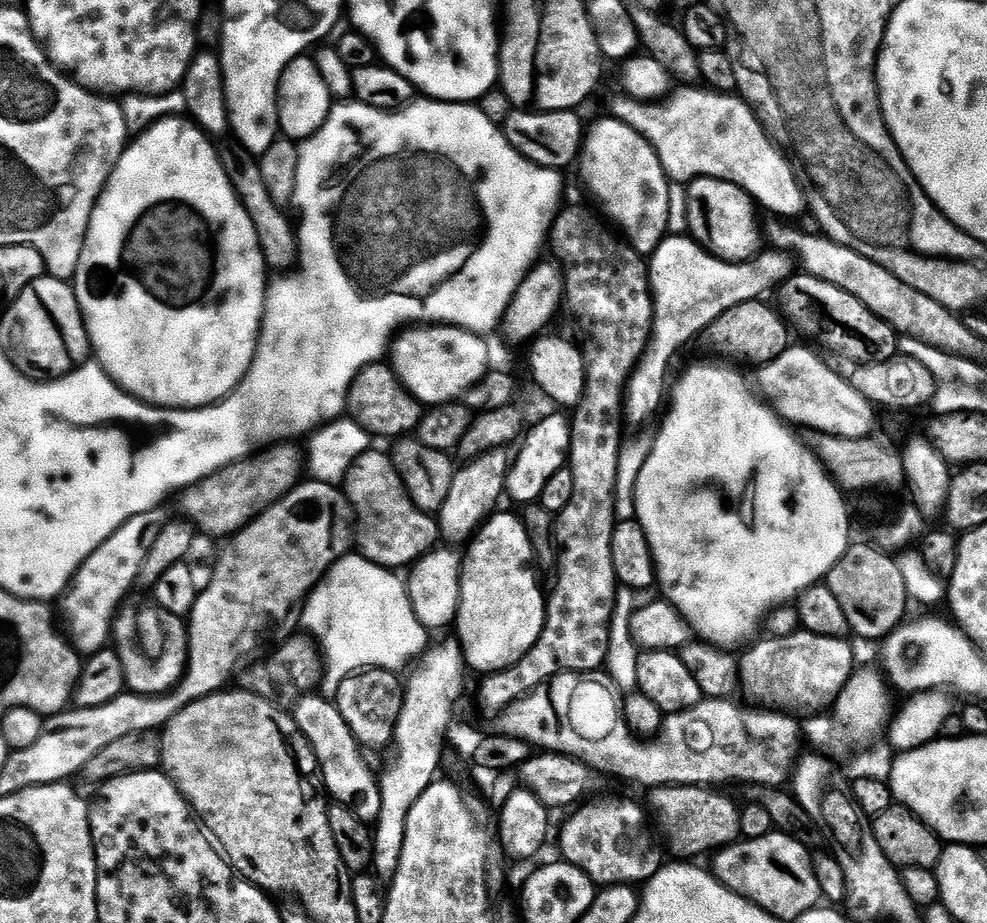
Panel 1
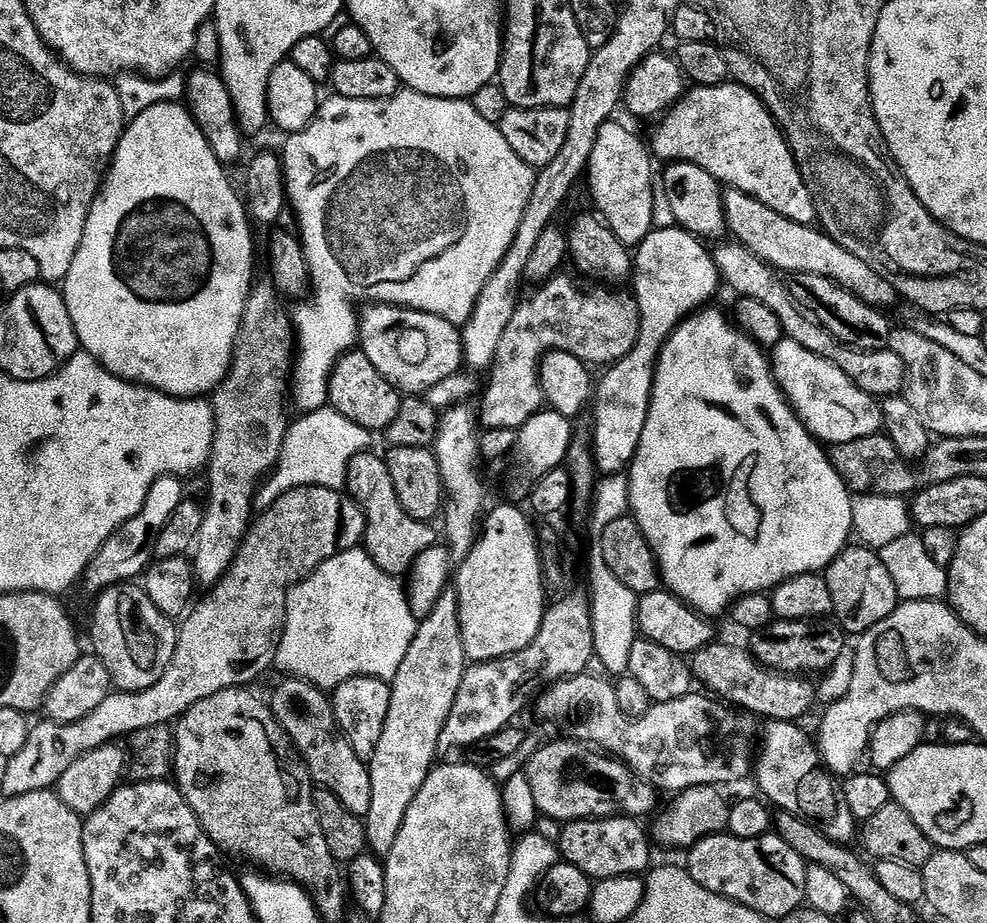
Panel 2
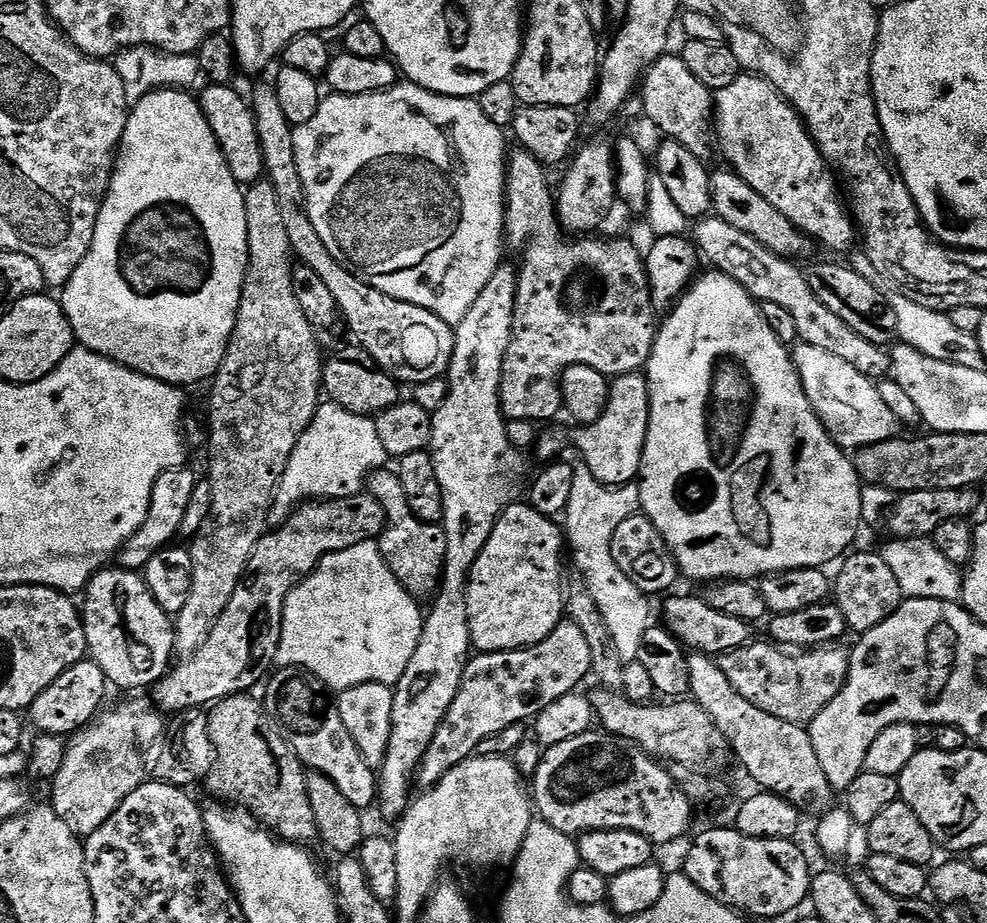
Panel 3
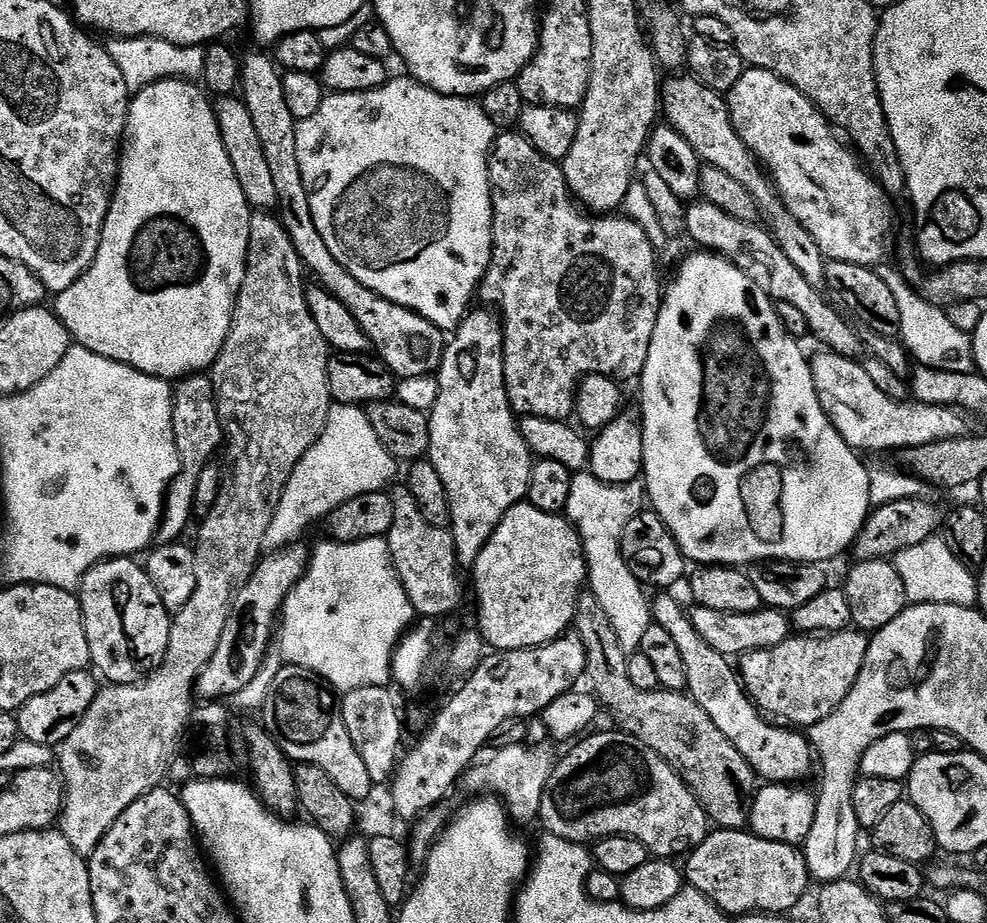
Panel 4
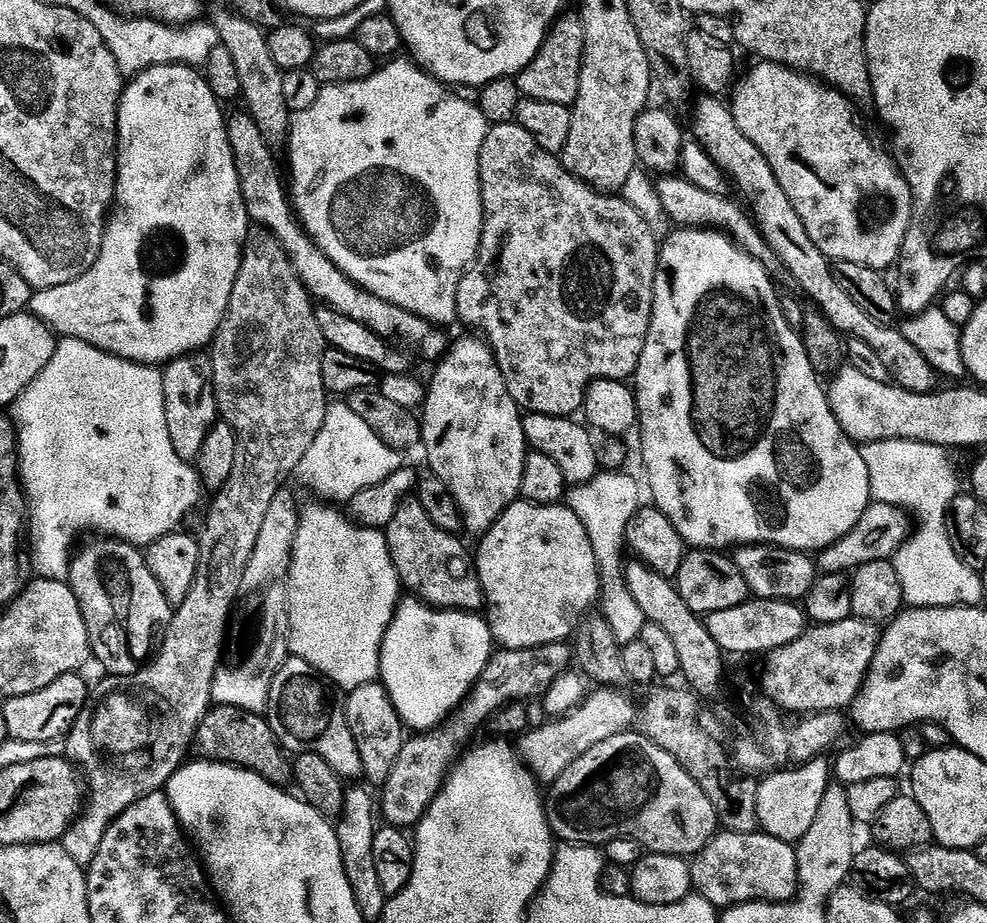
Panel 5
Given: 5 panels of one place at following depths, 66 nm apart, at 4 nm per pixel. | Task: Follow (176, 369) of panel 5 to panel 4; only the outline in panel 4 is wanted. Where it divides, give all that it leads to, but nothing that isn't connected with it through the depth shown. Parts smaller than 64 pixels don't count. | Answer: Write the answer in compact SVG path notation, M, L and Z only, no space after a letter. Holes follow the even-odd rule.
M208 374L185 376L175 385L172 396L172 441L180 455L180 472L168 484L164 497L157 541L170 544L179 541L191 518L194 516L198 476L213 459L216 443L221 443L221 426L216 409L216 391ZM177 387L177 388L176 388ZM176 388L176 393L175 392Z

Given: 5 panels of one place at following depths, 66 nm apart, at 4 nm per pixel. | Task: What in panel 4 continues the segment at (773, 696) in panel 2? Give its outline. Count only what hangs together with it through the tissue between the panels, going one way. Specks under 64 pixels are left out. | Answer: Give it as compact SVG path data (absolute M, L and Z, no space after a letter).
M852 628L835 633L794 634L778 646L744 652L738 658L738 676L749 698L765 715L776 716L796 728L811 728L825 720L853 688L868 641L865 633Z

